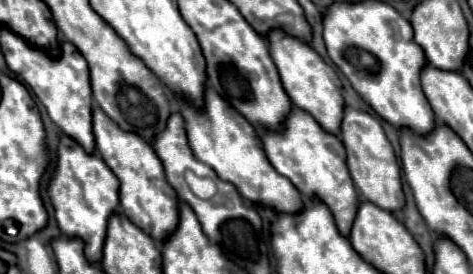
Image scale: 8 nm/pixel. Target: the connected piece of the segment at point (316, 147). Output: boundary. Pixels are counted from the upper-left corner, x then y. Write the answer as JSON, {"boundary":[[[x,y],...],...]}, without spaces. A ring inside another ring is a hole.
{"boundary":[[[294,107],[292,113],[286,117],[280,133],[266,131],[262,135],[262,145],[264,145],[264,151],[266,151],[272,167],[280,175],[288,177],[306,199],[316,199],[316,201],[322,201],[324,205],[328,205],[328,209],[332,211],[332,215],[336,219],[338,231],[344,237],[348,237],[356,211],[358,211],[358,205],[360,205],[360,197],[356,193],[354,181],[346,167],[346,151],[344,151],[342,141],[336,135],[326,133],[314,121],[312,115]]]}

